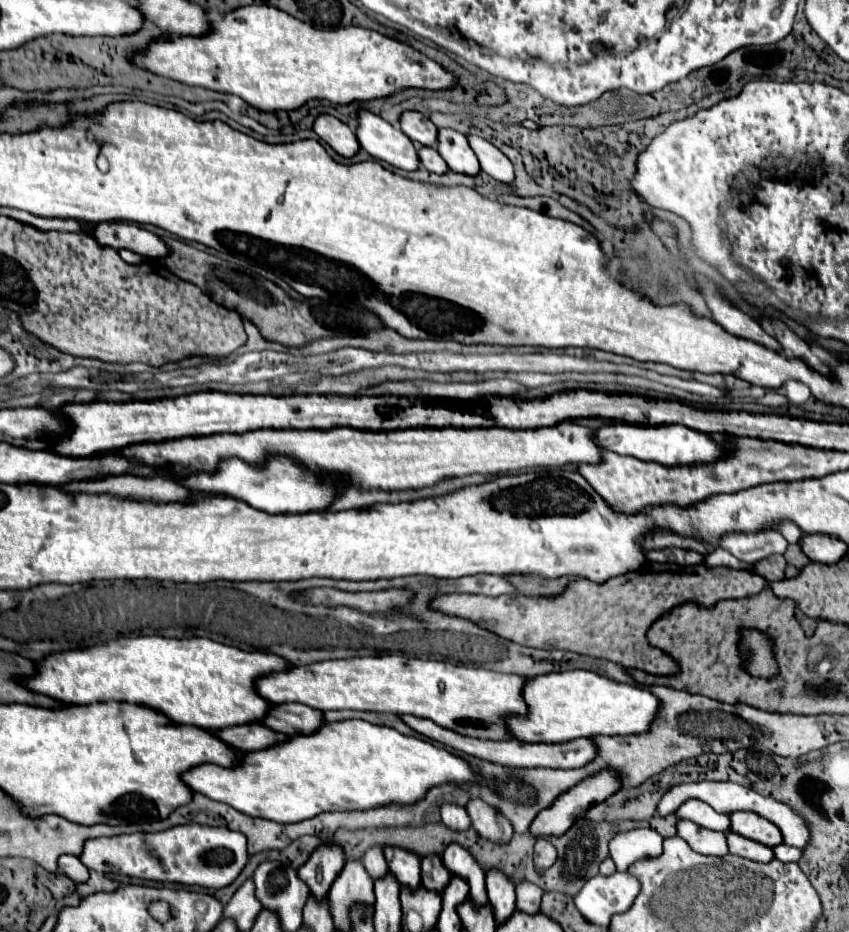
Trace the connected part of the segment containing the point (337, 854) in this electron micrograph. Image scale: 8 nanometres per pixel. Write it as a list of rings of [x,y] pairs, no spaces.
[[[321,846],[311,854],[309,862],[297,872],[299,878],[309,886],[311,894],[319,900],[327,898],[335,878],[343,870],[343,852],[337,846]]]

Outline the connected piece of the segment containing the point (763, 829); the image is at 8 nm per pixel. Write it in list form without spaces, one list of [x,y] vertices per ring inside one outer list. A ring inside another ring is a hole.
[[[733,812],[729,818],[731,818],[729,830],[739,836],[751,838],[753,842],[759,842],[763,846],[777,846],[783,842],[779,828],[753,812]]]

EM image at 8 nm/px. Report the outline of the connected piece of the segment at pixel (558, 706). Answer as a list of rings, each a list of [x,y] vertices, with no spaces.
[[[591,670],[551,672],[535,676],[523,688],[523,698],[529,706],[529,714],[523,718],[509,718],[509,730],[521,742],[569,742],[575,738],[593,738],[601,734],[643,734],[651,728],[651,722],[659,714],[659,700],[645,688],[615,682],[603,674]]]

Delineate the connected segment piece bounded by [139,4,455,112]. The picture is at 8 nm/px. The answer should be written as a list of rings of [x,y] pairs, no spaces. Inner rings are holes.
[[[261,4],[261,6],[243,6],[243,8],[237,8],[237,10],[231,10],[223,16],[221,22],[213,22],[211,24],[211,30],[203,36],[163,36],[163,38],[157,38],[155,42],[151,42],[151,46],[147,46],[147,54],[139,54],[139,62],[143,62],[143,66],[147,66],[147,70],[151,70],[153,74],[159,74],[159,76],[165,76],[165,78],[171,78],[171,80],[177,80],[181,84],[187,84],[187,86],[201,86],[201,88],[207,88],[207,90],[215,90],[215,92],[221,92],[221,94],[235,94],[239,96],[241,100],[245,100],[247,104],[263,110],[263,112],[277,112],[277,110],[295,110],[299,108],[301,104],[305,104],[307,100],[311,98],[325,98],[333,104],[349,104],[349,102],[355,102],[355,100],[371,100],[371,98],[383,98],[383,96],[389,96],[401,88],[427,88],[427,90],[443,90],[443,88],[451,88],[455,84],[455,78],[443,68],[439,66],[435,60],[427,58],[425,54],[413,50],[409,44],[403,44],[403,42],[397,42],[393,38],[383,36],[375,30],[367,30],[359,26],[343,26],[343,28],[330,28],[323,29],[315,26],[309,26],[305,22],[297,18],[293,18],[291,14],[279,10],[279,8],[273,8],[273,6],[267,6],[267,4]]]

